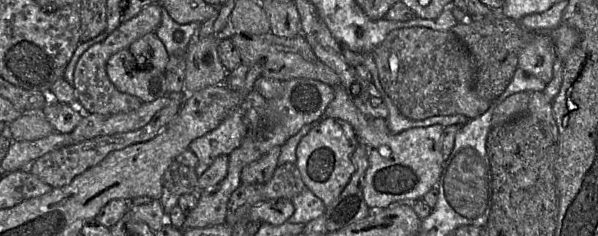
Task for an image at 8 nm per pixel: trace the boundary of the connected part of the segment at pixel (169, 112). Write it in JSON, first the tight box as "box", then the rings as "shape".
{"box":[28,93,184,188],"shape":[[[170,93],[168,104],[159,110],[152,119],[142,128],[128,132],[98,136],[80,143],[67,145],[53,150],[28,166],[28,170],[41,181],[52,188],[59,188],[69,184],[76,176],[100,163],[109,153],[121,150],[133,144],[153,139],[178,113],[184,101],[184,93]]]}

